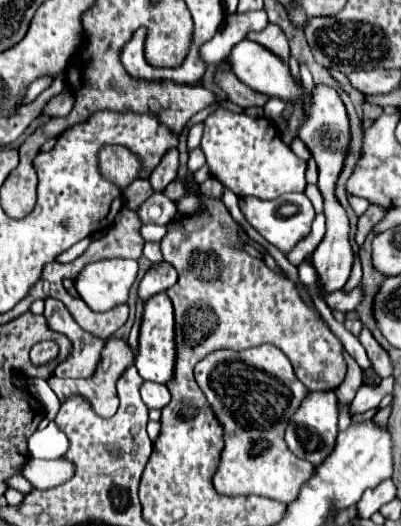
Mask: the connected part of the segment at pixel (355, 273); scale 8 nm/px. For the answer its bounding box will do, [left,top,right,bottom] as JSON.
[344,257,362,292]

